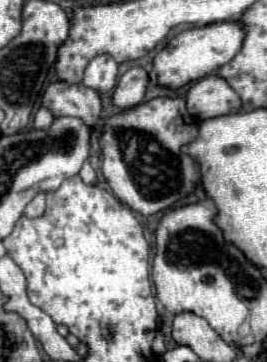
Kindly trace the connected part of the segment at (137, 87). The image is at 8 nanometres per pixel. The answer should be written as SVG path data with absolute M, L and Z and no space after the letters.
M135 66L135 68L129 68L117 88L115 88L115 94L113 94L113 102L119 106L119 108L131 108L131 106L137 106L145 94L147 94L147 86L149 86L149 72L141 66Z

